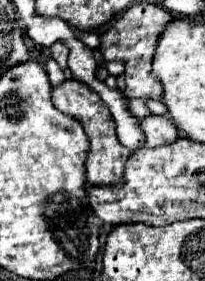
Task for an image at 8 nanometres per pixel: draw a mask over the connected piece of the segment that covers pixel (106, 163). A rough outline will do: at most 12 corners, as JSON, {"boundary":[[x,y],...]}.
{"boundary":[[78,79],[52,87],[52,103],[88,135],[86,179],[122,181],[130,157],[96,91]]}

